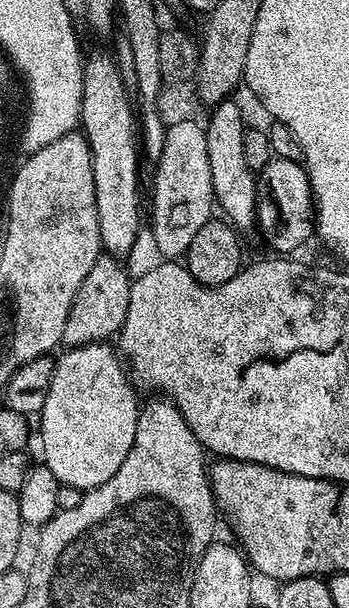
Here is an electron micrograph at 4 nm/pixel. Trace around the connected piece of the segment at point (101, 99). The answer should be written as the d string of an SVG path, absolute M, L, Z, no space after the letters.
M110 53L86 55L83 64L83 91L79 120L81 133L87 138L92 154L93 185L96 188L97 224L100 225L102 249L112 256L124 256L139 238L139 162L141 150L137 145L137 118L131 115L132 99L121 84L114 57Z

